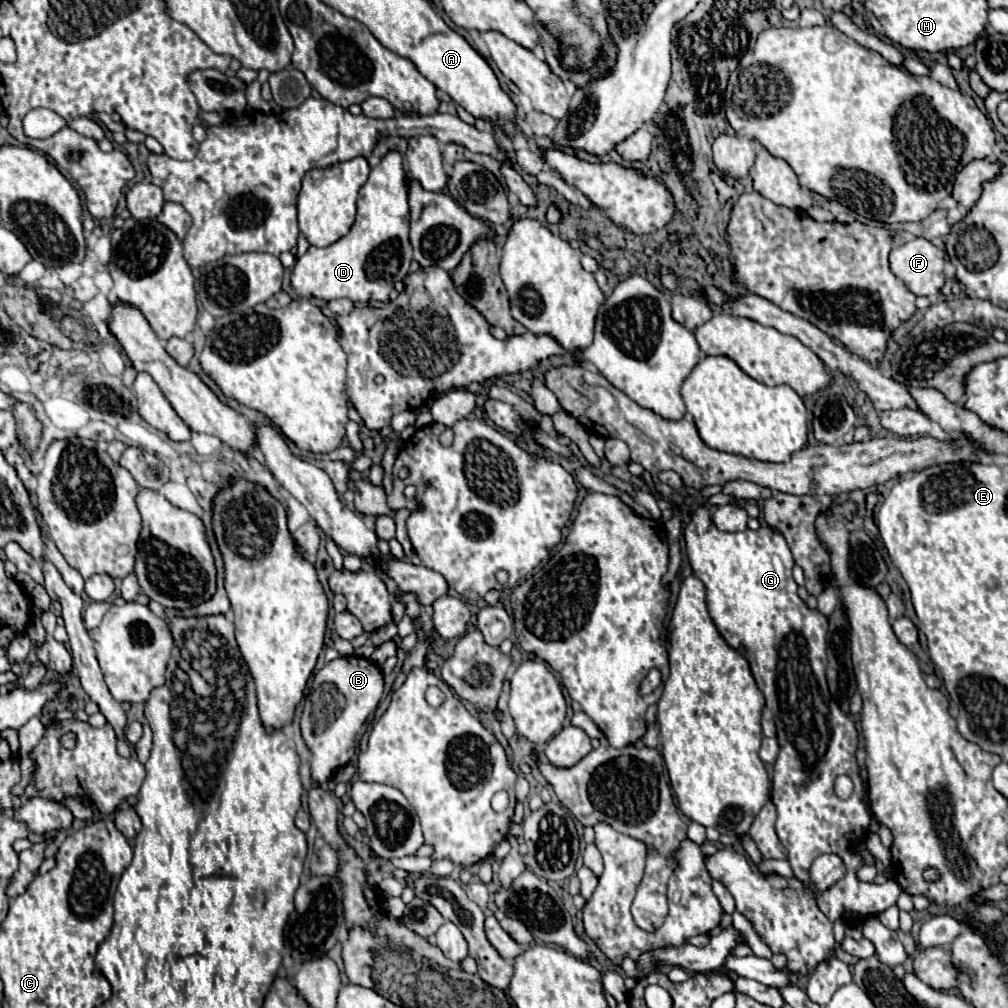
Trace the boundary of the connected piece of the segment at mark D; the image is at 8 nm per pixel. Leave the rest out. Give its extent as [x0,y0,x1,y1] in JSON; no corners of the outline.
[291,151,413,303]

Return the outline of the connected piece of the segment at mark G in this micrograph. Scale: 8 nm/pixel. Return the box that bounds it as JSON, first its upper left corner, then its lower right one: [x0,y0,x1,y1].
[685,507,901,921]

